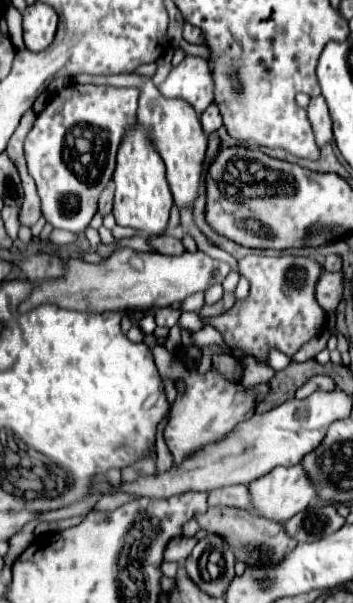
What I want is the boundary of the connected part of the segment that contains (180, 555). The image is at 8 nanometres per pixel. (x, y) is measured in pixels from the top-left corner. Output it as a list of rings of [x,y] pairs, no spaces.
[[[177,535],[173,537],[167,547],[165,547],[165,561],[177,561],[177,563],[183,563],[187,559],[187,555],[193,551],[197,539],[195,537],[183,537],[183,535]]]

